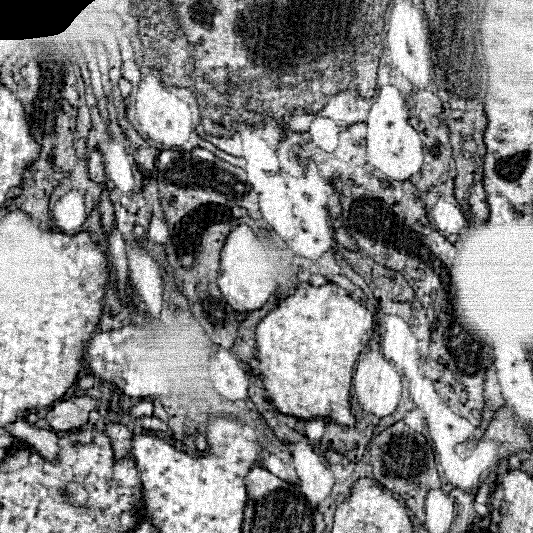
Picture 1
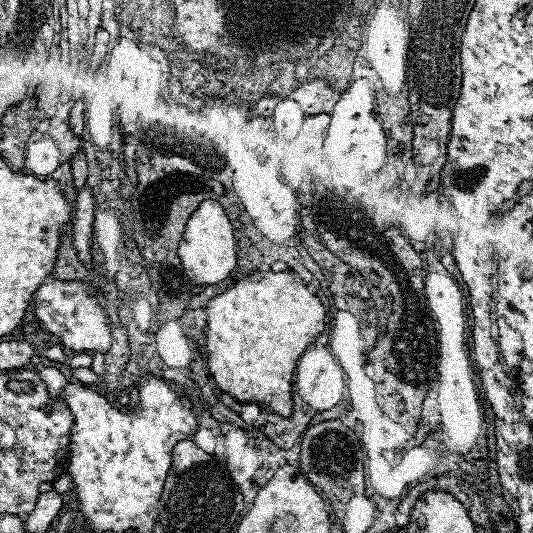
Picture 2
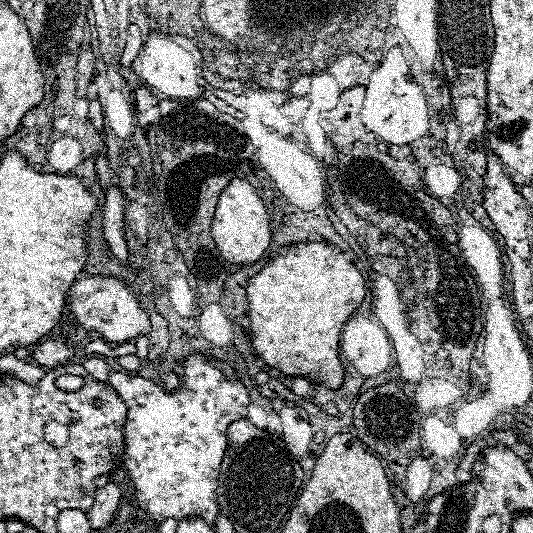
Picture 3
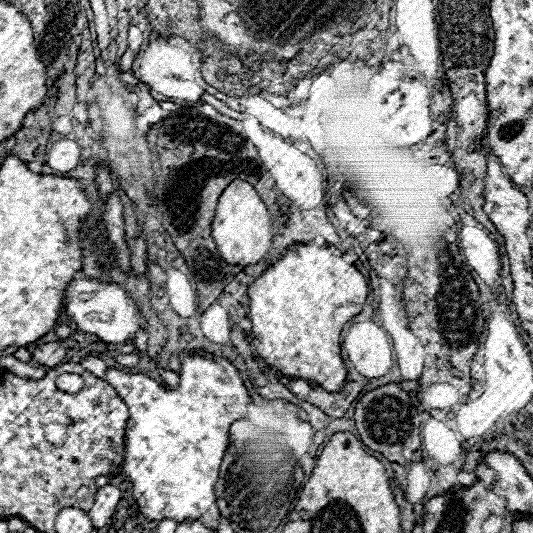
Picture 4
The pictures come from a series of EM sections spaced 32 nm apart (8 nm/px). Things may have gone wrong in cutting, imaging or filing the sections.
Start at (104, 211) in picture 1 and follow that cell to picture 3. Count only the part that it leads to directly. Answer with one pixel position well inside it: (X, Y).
(105, 173)

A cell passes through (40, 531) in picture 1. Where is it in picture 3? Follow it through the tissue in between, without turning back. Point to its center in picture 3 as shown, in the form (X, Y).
(14, 474)

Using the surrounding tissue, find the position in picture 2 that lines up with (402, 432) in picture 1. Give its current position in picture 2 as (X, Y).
(335, 428)

